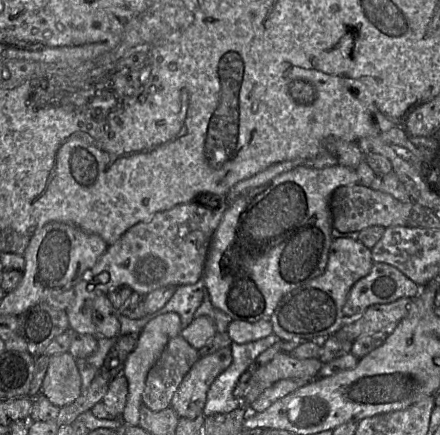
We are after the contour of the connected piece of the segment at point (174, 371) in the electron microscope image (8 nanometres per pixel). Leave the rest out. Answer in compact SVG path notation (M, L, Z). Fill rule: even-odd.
M180 335L170 339L147 373L143 404L154 412L170 408L174 393L199 358L198 350Z

